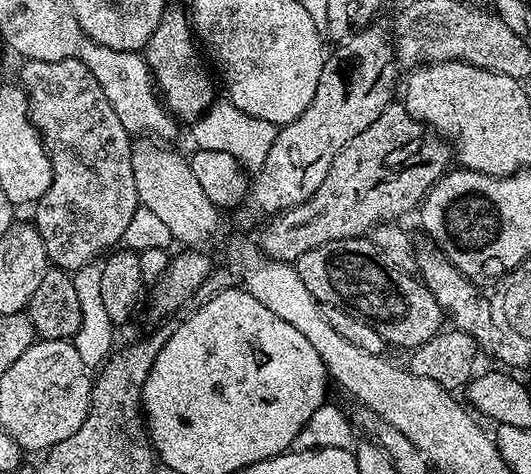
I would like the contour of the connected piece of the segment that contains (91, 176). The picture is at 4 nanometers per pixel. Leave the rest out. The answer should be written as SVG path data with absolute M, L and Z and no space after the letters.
M29 59L23 65L25 67L20 71L19 82L28 92L28 115L39 131L52 162L52 184L35 204L34 222L46 245L49 264L74 273L88 263L97 262L105 252L115 248L124 238L130 217L134 217L138 206L132 164L134 139L126 125L118 121L118 113L114 113L110 101L97 97L100 89L98 81L94 81L94 73L90 73L82 61Z

